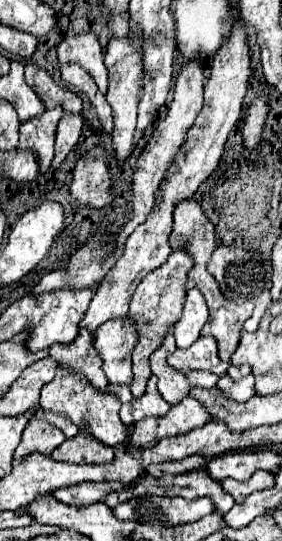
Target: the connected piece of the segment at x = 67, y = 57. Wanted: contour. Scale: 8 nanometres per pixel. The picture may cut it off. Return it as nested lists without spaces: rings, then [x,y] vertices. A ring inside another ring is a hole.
[[[83,31],[65,37],[57,47],[57,55],[59,55],[59,63],[73,61],[85,67],[93,75],[101,93],[107,91],[107,67],[103,63],[103,47],[93,31]]]

